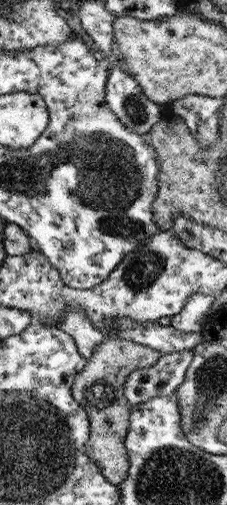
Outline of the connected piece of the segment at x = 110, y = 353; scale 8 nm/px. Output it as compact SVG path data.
M107 338L93 349L88 359L87 370L79 374L79 382L75 383L75 398L87 406L86 413L91 414L91 458L103 466L103 474L111 478L111 482L120 485L129 474L130 457L126 449L126 434L130 430L130 414L133 406L125 395L127 377L134 370L155 365L162 357L162 351L149 346L119 338Z

